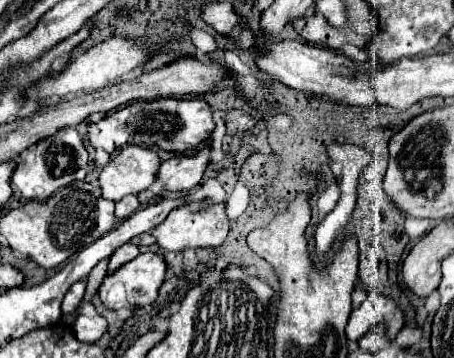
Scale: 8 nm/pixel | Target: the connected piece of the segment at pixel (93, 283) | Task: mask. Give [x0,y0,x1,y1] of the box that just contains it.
[83,259,109,305]

